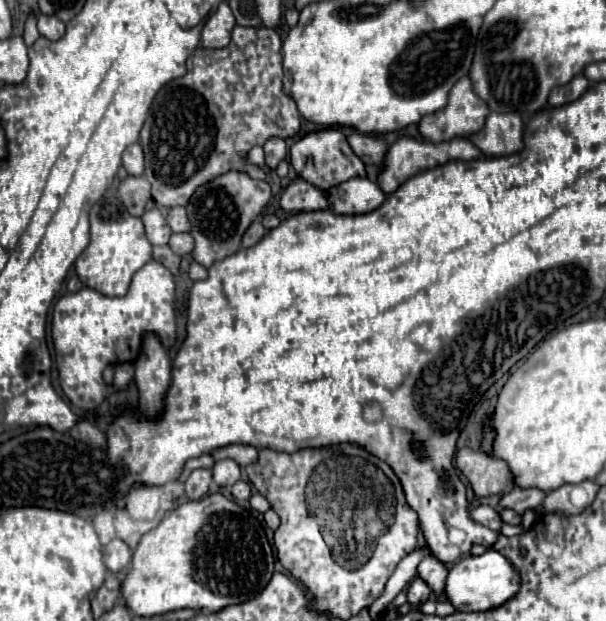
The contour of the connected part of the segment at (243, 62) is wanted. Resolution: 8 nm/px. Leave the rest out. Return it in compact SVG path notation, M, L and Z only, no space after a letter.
M234 26L232 42L226 48L210 50L198 46L186 62L188 66L186 76L176 78L160 88L140 134L140 144L146 156L144 176L152 186L152 198L156 206L162 208L186 206L198 186L230 170L240 170L256 180L264 180L264 170L244 160L246 152L252 146L264 146L264 142L272 136L294 138L300 132L298 108L294 100L282 92L284 72L280 52L282 40L276 34L276 30L266 26L260 28Z

